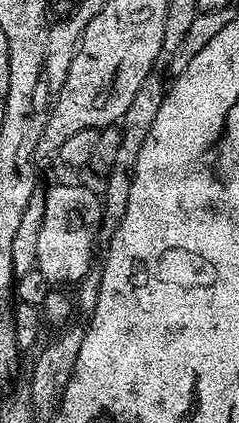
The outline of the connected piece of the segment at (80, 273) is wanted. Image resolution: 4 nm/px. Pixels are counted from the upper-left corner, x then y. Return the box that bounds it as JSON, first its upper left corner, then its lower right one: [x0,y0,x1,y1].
[36,184,102,284]

